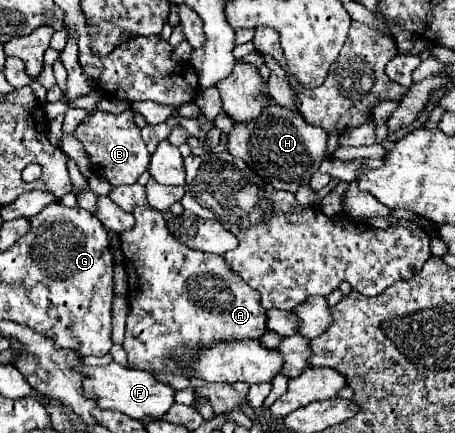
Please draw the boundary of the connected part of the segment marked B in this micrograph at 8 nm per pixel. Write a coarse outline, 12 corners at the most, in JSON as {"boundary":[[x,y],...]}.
{"boundary":[[132,109],[94,111],[74,129],[114,187],[150,163]]}

